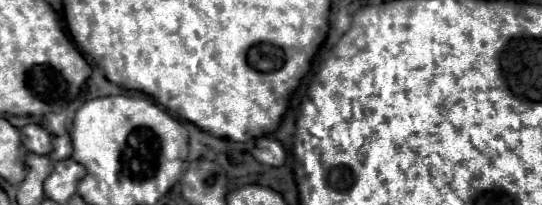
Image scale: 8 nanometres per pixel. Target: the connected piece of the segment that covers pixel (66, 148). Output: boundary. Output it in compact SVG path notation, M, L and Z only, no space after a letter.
M62 135L62 137L54 137L52 139L52 161L60 161L60 159L68 159L72 155L72 145L70 145L70 137L68 135Z

